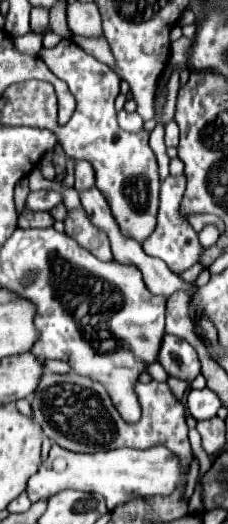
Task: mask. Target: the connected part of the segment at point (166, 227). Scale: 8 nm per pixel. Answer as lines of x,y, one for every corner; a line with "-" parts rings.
169,175
163,183
161,183
161,205
159,205
159,217
157,217
157,227
155,231
143,241
143,249
147,255
151,257
159,257
161,261
167,263
167,267
173,273
183,273
187,271
191,265
195,265
199,261
199,255
203,251
203,247
199,245
197,233
193,231
193,227
189,225
187,219
181,217
179,205
183,199
183,191
185,191
185,175
173,177

